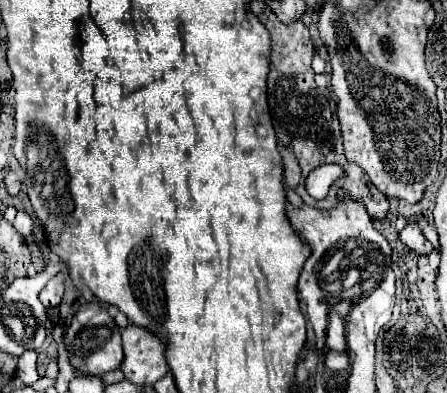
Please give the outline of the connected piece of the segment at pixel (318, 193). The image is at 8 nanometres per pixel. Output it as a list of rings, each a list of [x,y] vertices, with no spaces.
[[[328,164],[328,166],[320,166],[316,170],[312,170],[306,178],[306,190],[308,194],[312,194],[316,200],[322,200],[326,198],[328,194],[328,188],[340,178],[344,176],[344,170],[340,166],[334,166],[334,164]]]

